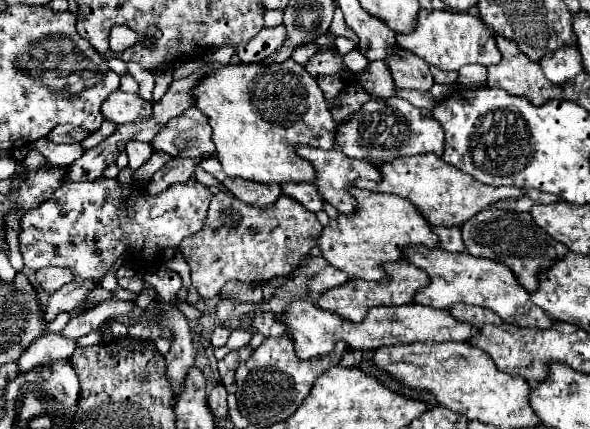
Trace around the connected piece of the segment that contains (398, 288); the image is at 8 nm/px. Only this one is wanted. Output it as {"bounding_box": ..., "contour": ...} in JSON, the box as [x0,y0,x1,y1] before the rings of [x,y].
{"bounding_box":[318,259,428,323],"contour":[[[406,259],[400,261],[400,263],[386,263],[384,267],[390,275],[388,281],[374,283],[374,281],[364,281],[364,279],[352,279],[346,285],[340,285],[340,287],[334,287],[334,289],[322,293],[320,299],[318,299],[318,305],[326,311],[332,311],[332,313],[340,315],[342,319],[360,323],[362,319],[366,319],[366,315],[372,307],[400,307],[400,305],[414,303],[414,295],[422,287],[426,287],[426,283],[428,283],[426,271],[422,271],[420,267],[414,267]]]}

